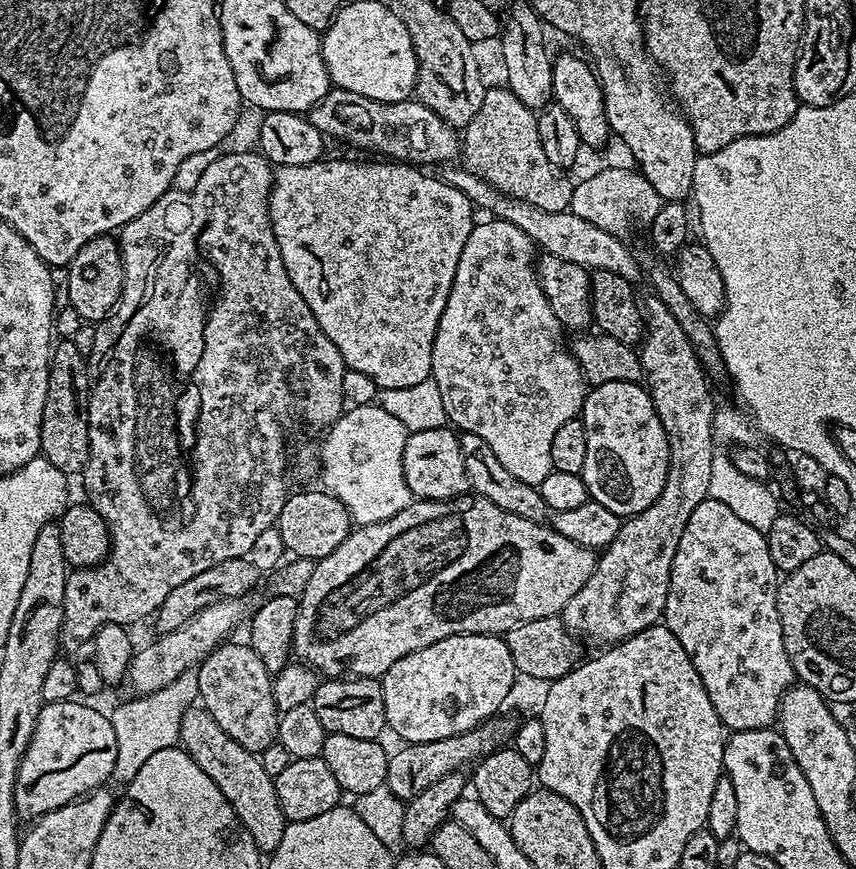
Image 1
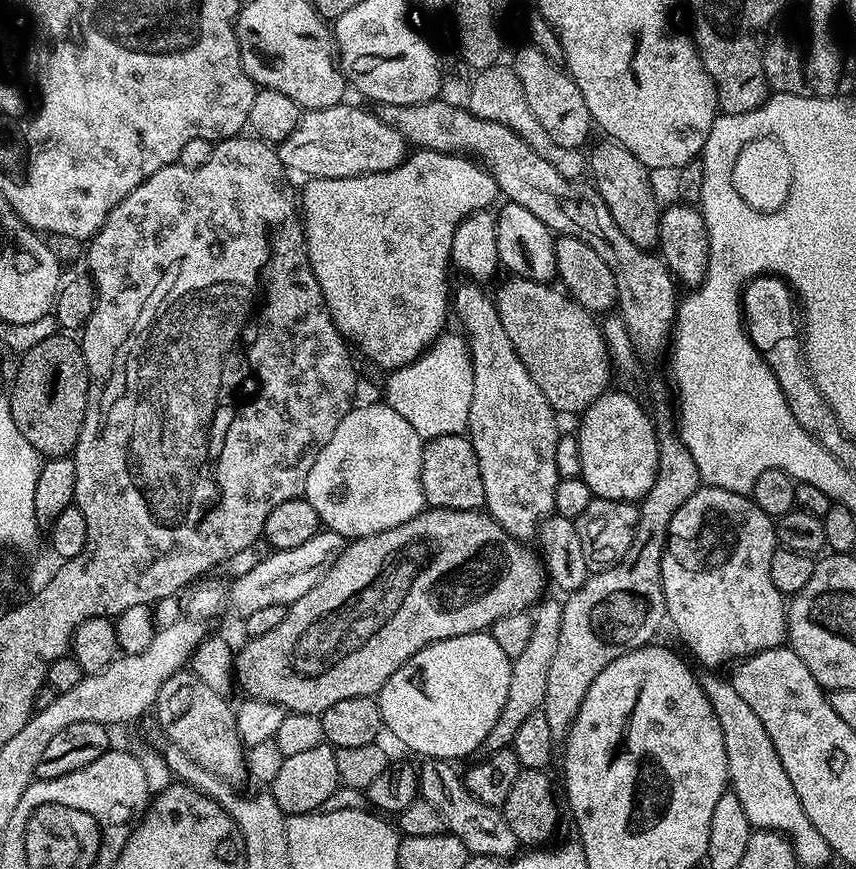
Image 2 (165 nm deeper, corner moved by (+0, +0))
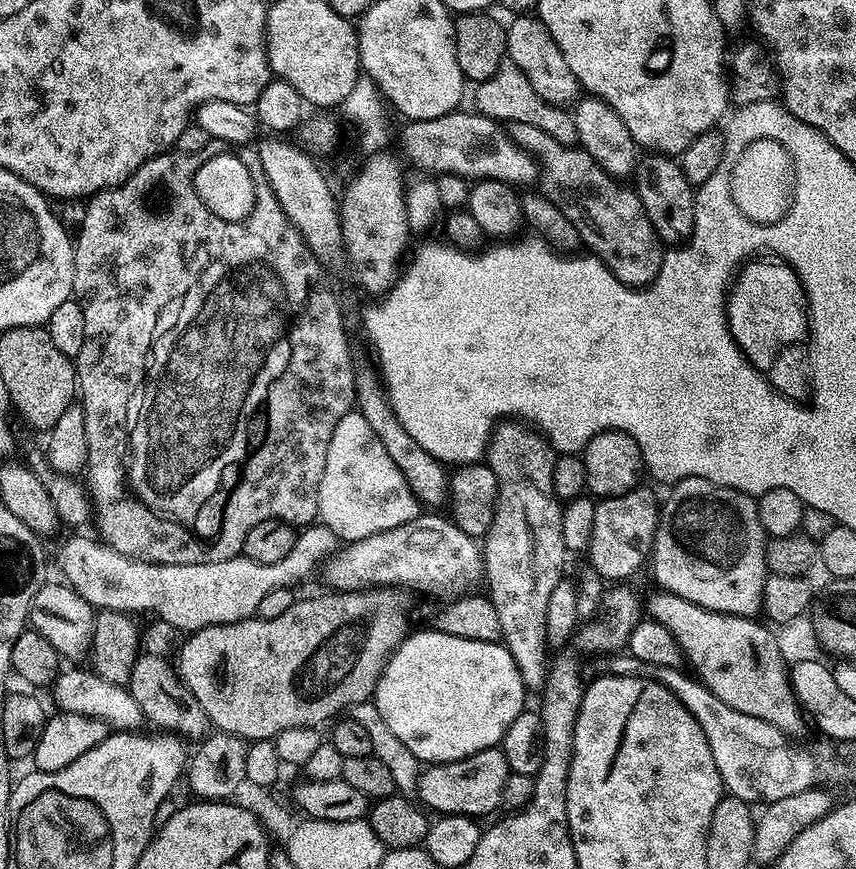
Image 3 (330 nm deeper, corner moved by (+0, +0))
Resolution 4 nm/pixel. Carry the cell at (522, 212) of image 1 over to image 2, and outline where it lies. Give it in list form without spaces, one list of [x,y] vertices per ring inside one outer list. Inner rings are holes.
[[[341,102],[332,107],[309,109],[299,120],[298,126],[291,132],[290,137],[277,145],[280,163],[285,169],[298,172],[304,178],[346,178],[365,176],[370,173],[385,173],[386,170],[396,169],[408,155],[408,143],[404,136],[398,134],[388,123],[382,122],[377,113],[372,113],[358,107]]]

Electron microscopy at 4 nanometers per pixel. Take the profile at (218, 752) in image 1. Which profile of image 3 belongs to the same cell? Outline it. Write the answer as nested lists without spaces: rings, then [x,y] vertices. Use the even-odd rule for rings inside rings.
[[[142,654],[136,660],[134,670],[127,687],[131,696],[143,710],[145,721],[160,727],[161,731],[177,735],[183,739],[201,741],[210,730],[210,721],[201,703],[198,702],[193,692],[184,685],[179,673],[168,664],[165,657]]]

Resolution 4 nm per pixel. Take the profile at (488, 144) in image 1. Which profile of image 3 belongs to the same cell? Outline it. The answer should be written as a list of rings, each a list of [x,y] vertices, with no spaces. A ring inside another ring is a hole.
[[[505,62],[490,78],[479,81],[476,88],[475,111],[481,116],[488,116],[497,122],[530,122],[538,126],[538,130],[546,130],[554,142],[562,142],[564,148],[575,148],[580,143],[578,126],[574,122],[572,112],[567,107],[543,101],[537,91],[530,86],[526,74],[520,72],[519,66]]]

